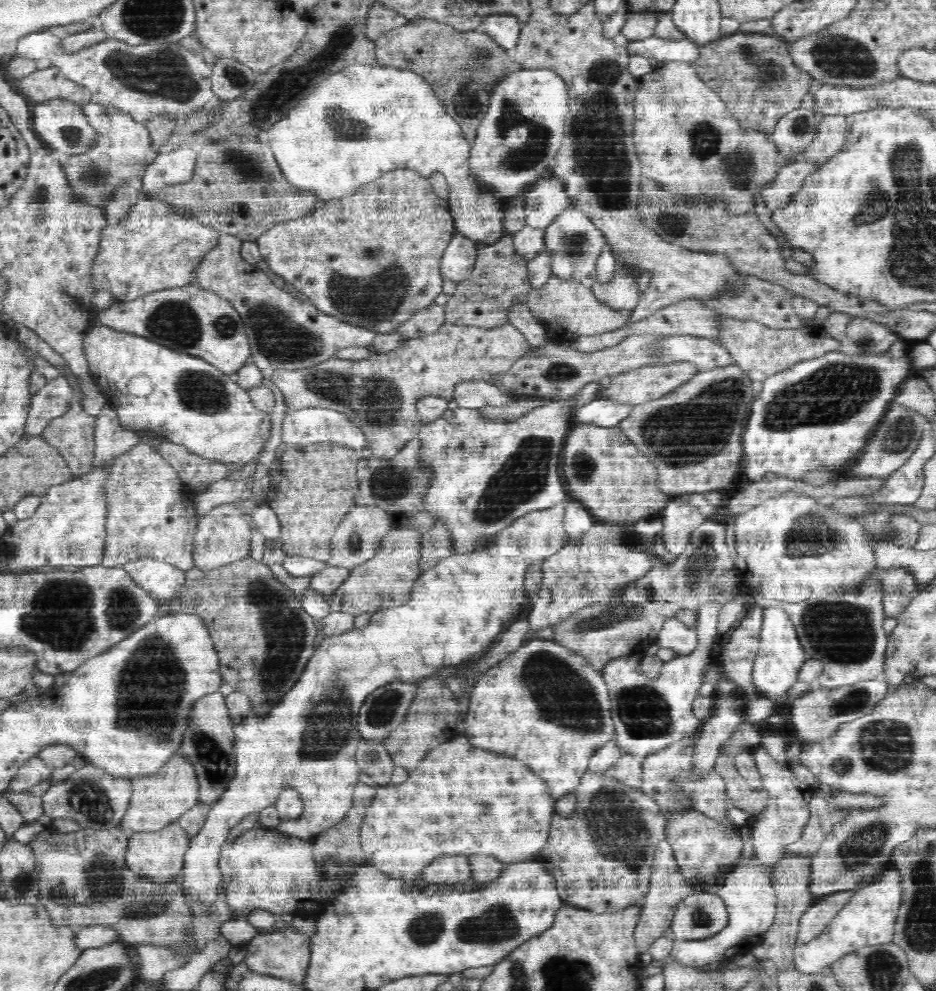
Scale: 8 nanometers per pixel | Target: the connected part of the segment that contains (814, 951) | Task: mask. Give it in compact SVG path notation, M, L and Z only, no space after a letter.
M894 868L886 870L886 874L882 873L875 883L858 891L816 938L796 946L794 965L798 970L807 974L825 972L844 956L849 956L861 948L891 943L903 899L902 882L904 882L902 873Z

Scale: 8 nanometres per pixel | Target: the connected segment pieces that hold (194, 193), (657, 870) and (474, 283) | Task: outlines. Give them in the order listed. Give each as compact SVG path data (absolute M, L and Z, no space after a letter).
M230 134L220 140L200 140L196 143L197 156L190 180L178 184L164 184L156 193L156 200L168 203L179 210L186 210L196 221L218 230L218 235L230 234L240 240L254 242L267 229L281 221L295 220L311 214L321 205L321 199L314 192L304 192L288 182L275 159L268 142L261 136Z
M664 838L658 840L658 844L654 848L654 856L652 856L649 888L647 889L647 895L643 899L641 917L633 934L639 955L648 953L648 949L654 940L669 933L672 916L676 912L676 906L680 904L680 900L684 900L684 897L694 893L694 891L688 891L684 887L684 879L680 878L680 873L676 871L676 861L672 859L672 849L670 849L668 841Z
M504 232L496 242L481 245L480 254L476 262L476 266L472 269L470 278L457 283L456 292L448 297L445 304L445 317L447 322L452 324L473 325L486 329L500 328L511 324L509 314L516 305L522 307L530 307L528 311L532 313L532 317L540 324L545 324L548 327L549 314L533 314L531 306L527 304L530 291L534 288L529 279L527 271L528 259L520 255L515 249L514 233Z

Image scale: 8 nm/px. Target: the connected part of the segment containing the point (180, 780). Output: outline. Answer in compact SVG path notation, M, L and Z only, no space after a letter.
M179 750L155 773L145 773L131 779L134 792L121 826L131 828L134 832L160 830L199 804L200 783L197 772L191 760Z

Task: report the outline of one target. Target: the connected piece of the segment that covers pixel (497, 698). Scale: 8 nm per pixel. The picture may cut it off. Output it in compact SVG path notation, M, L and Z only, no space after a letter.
M549 635L542 639L530 641L525 647L519 647L508 658L482 673L472 691L470 709L468 716L465 718L464 729L464 736L468 736L468 742L470 742L467 745L482 748L485 751L490 750L494 754L520 761L520 764L528 770L532 770L536 777L544 783L544 786L548 787L548 795L554 800L560 800L560 798L572 794L576 790L582 775L589 770L590 757L600 748L600 744L604 744L612 738L616 739L611 717L609 689L601 672L594 669L584 657L556 644Z

